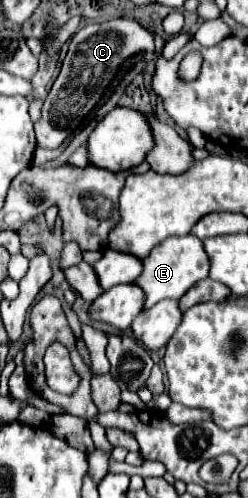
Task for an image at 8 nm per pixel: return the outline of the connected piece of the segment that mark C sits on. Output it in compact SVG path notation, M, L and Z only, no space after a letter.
M115 18L109 22L89 24L81 28L69 42L69 52L63 60L63 68L51 92L45 98L43 116L35 124L37 146L49 148L49 150L59 148L103 98L105 90L109 88L121 64L133 58L135 54L153 52L153 50L155 50L153 34L133 18Z

